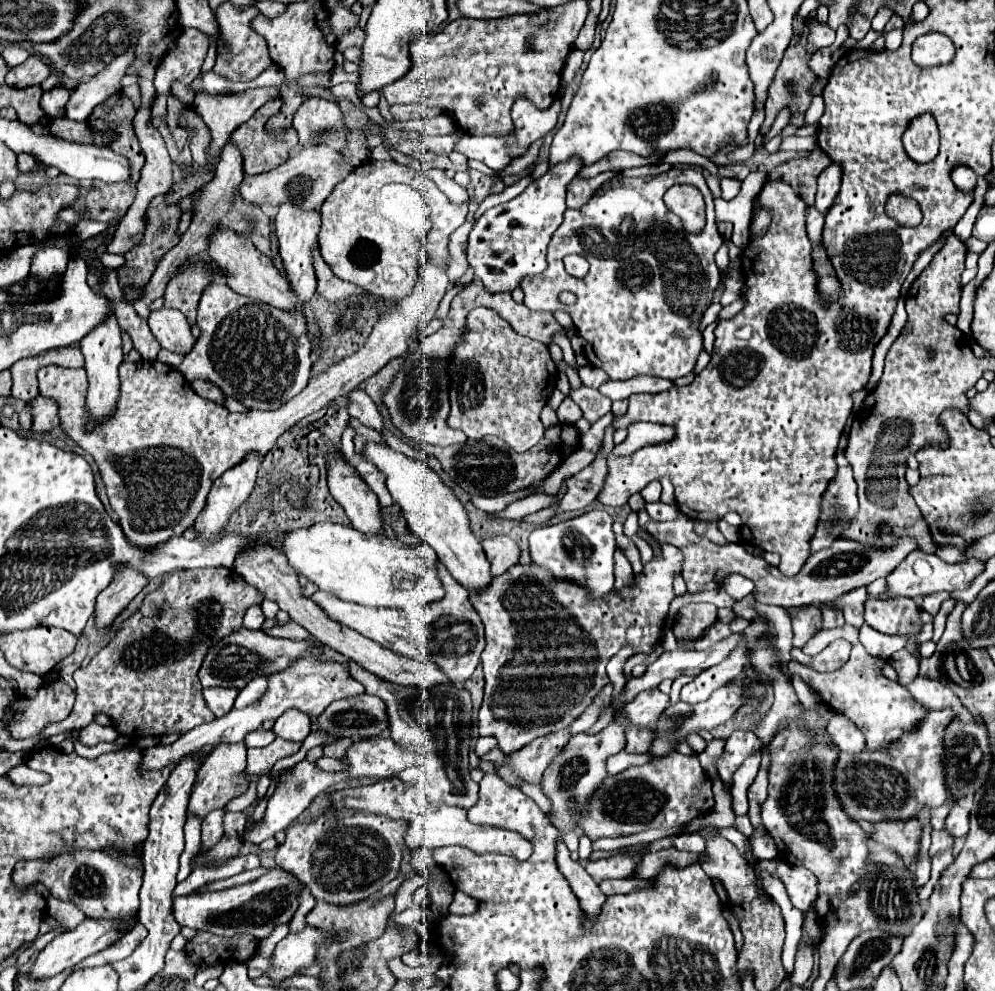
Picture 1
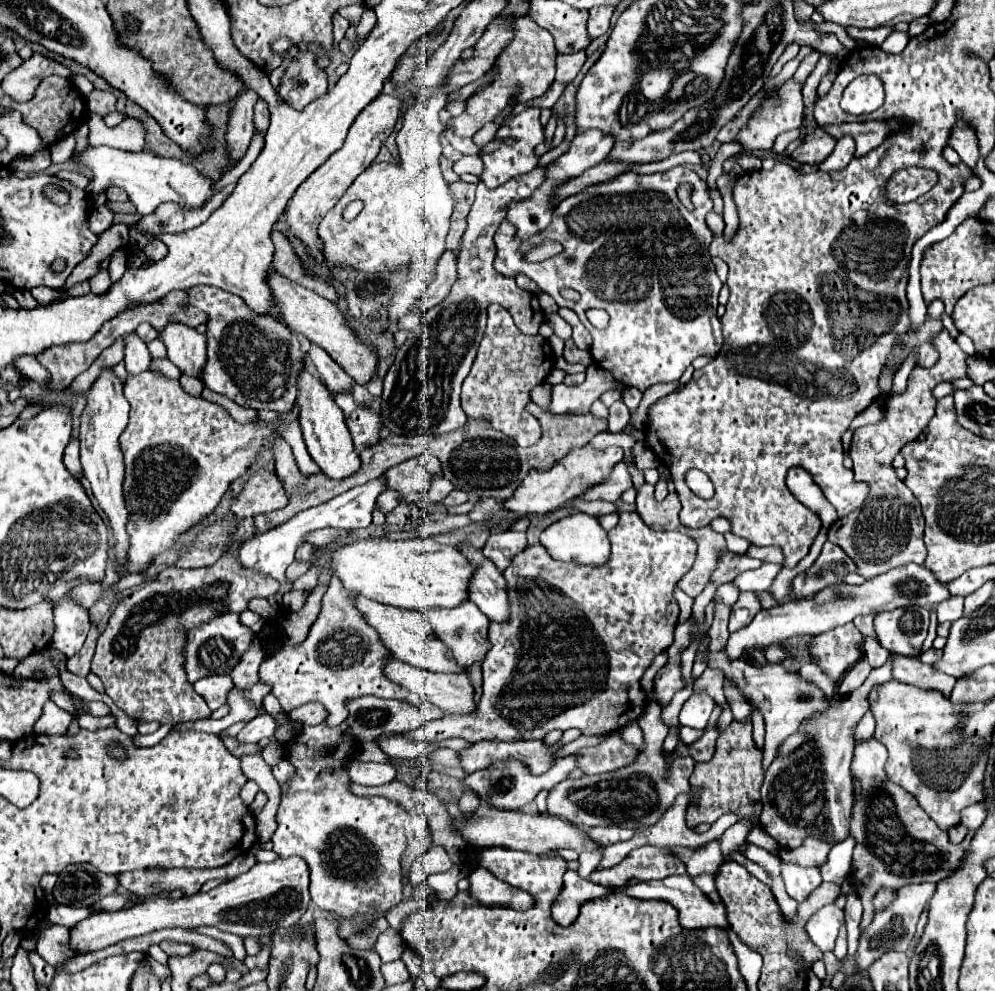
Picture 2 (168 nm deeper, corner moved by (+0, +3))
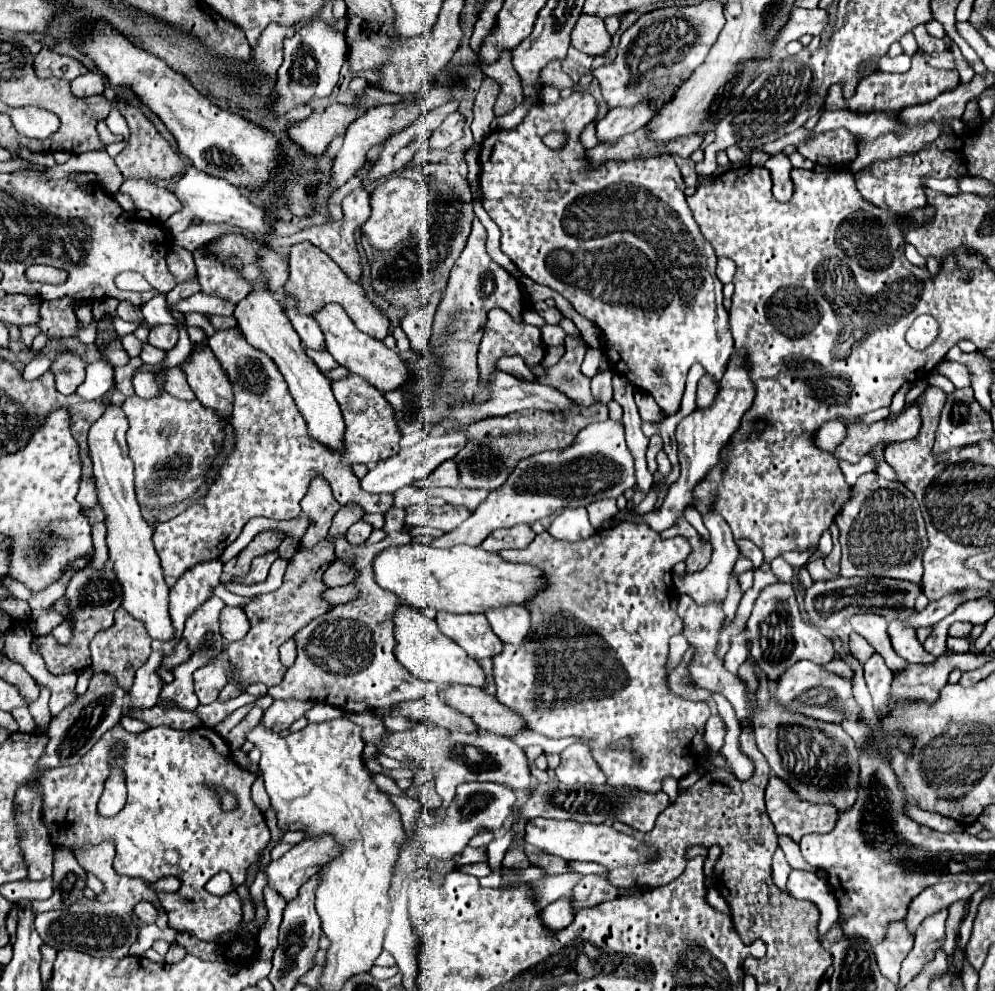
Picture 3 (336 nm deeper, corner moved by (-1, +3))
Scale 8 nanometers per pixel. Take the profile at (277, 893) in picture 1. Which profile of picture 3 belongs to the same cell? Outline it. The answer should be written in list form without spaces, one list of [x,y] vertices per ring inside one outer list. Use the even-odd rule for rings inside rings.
[[[322,834],[296,844],[286,852],[286,856],[274,860],[266,868],[268,884],[274,886],[274,890],[278,890],[290,902],[290,898],[296,898],[298,888],[310,876],[314,876],[322,866],[340,854],[338,846],[340,844],[334,842],[330,834]]]

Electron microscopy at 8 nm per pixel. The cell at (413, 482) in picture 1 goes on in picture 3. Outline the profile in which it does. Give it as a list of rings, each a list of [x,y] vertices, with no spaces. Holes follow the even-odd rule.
[[[510,606],[506,610],[490,610],[486,612],[486,618],[494,634],[506,644],[520,646],[532,632],[530,612],[520,606]]]

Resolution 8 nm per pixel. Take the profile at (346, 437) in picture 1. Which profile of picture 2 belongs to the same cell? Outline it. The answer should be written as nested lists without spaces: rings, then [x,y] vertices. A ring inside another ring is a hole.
[[[351,392],[335,394],[335,402],[337,402],[337,406],[343,410],[345,418],[349,418],[349,416],[351,416],[351,412],[355,412],[355,408],[357,408],[357,402],[353,400],[353,394],[351,394]]]

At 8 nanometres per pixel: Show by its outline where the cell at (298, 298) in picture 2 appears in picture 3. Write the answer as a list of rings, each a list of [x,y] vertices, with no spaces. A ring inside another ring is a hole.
[[[330,304],[324,306],[316,316],[316,322],[320,322],[322,332],[326,336],[326,344],[328,344],[328,352],[334,356],[334,360],[348,368],[350,372],[360,374],[362,378],[366,378],[372,386],[376,386],[380,392],[392,392],[398,390],[400,386],[404,386],[410,380],[410,368],[406,364],[406,360],[396,352],[386,348],[380,340],[370,338],[368,334],[362,334],[354,322],[350,322],[350,318],[346,316],[346,312],[342,310],[342,306],[338,304]]]

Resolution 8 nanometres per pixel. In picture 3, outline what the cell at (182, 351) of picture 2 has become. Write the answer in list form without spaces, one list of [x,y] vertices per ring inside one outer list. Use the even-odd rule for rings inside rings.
[[[196,344],[198,350],[188,356],[180,368],[204,408],[212,408],[218,416],[232,416],[234,390],[228,374],[222,370],[218,358],[208,346]]]

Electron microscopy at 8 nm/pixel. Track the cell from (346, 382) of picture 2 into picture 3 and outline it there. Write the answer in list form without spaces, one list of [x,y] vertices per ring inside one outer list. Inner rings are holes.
[[[280,294],[278,300],[280,300],[280,304],[282,304],[282,308],[284,308],[284,312],[286,312],[286,316],[288,316],[290,324],[292,324],[292,328],[298,332],[302,344],[308,346],[308,348],[314,348],[314,350],[322,350],[324,334],[322,334],[318,322],[314,318],[310,318],[310,316],[300,314],[298,308],[296,308],[296,302],[290,296],[286,298],[286,294]]]

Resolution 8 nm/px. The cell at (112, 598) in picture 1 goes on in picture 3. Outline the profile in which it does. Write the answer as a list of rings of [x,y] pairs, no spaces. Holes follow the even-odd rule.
[[[168,392],[150,400],[130,396],[122,410],[130,424],[128,448],[136,466],[138,502],[152,510],[164,510],[192,496],[204,484],[204,476],[224,440],[222,428],[228,420],[218,418],[214,410],[206,410],[198,400],[178,400]]]

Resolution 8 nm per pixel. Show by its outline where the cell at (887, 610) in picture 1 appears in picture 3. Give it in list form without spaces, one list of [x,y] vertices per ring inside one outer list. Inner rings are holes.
[[[900,620],[890,622],[890,638],[898,656],[902,656],[910,664],[932,664],[936,658],[928,654],[922,644],[916,640],[916,632],[906,628]]]

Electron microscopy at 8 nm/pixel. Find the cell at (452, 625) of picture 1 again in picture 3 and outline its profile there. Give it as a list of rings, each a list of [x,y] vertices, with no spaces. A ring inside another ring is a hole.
[[[438,612],[436,624],[446,634],[452,638],[458,646],[470,654],[474,660],[482,658],[494,658],[502,652],[502,642],[494,638],[494,632],[490,630],[490,624],[486,622],[484,614],[446,614]]]

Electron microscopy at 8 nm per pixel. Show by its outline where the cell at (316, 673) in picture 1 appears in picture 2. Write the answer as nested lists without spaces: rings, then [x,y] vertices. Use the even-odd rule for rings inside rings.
[[[331,578],[331,584],[323,596],[321,614],[311,626],[307,638],[295,646],[283,646],[281,652],[271,656],[259,668],[259,680],[271,686],[271,694],[279,698],[281,708],[291,712],[303,704],[319,702],[327,710],[325,724],[339,726],[345,722],[345,700],[357,696],[379,696],[405,700],[409,692],[403,686],[393,684],[383,674],[383,658],[389,654],[381,644],[377,632],[357,614],[351,602],[349,590]]]

